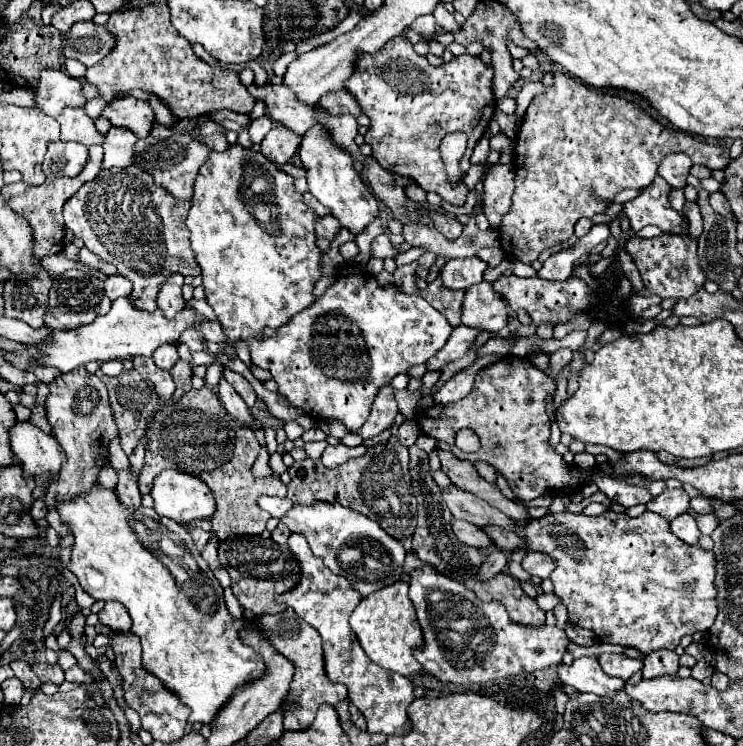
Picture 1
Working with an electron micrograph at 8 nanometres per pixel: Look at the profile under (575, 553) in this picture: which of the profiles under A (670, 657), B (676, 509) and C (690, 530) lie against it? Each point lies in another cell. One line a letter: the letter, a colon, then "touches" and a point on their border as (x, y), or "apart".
A: touches (659, 648)
B: touches (658, 514)
C: touches (679, 537)

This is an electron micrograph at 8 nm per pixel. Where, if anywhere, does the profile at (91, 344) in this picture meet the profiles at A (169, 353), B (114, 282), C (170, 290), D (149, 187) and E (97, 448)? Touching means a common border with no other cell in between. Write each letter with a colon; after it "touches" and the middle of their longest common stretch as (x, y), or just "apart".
A: touches (161, 346)
B: touches (120, 297)
C: touches (166, 317)
D: touches (138, 307)
E: touches (72, 370)

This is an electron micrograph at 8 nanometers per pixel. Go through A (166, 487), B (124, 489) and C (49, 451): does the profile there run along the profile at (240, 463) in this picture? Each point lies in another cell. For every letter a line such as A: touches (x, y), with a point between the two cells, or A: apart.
A: touches (193, 475)
B: touches (138, 486)
C: apart

